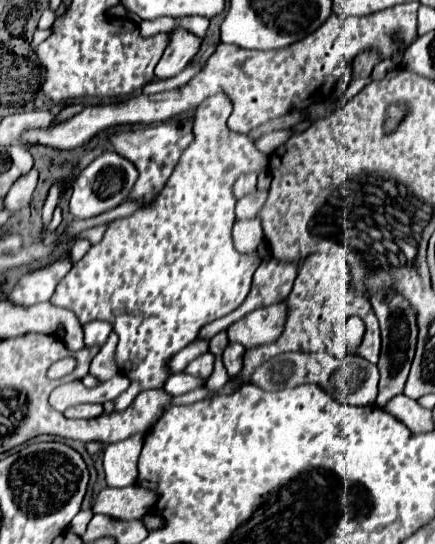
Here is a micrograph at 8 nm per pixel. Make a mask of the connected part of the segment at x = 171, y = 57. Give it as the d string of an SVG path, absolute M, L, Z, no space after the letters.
M175 28L169 32L167 48L155 68L157 78L171 78L177 76L199 52L201 38L191 34L185 28Z

